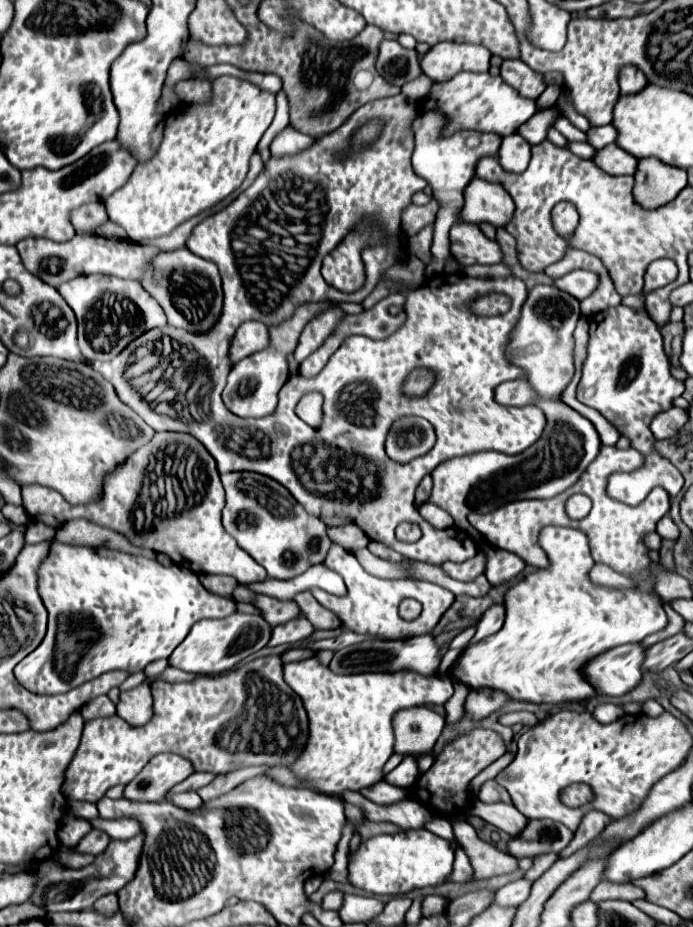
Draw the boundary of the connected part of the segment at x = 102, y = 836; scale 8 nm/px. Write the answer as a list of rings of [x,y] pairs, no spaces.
[[[92,829],[92,831],[74,847],[74,851],[78,851],[78,853],[90,853],[90,855],[100,855],[100,853],[106,849],[108,841],[110,841],[110,837],[108,837],[104,831]]]

